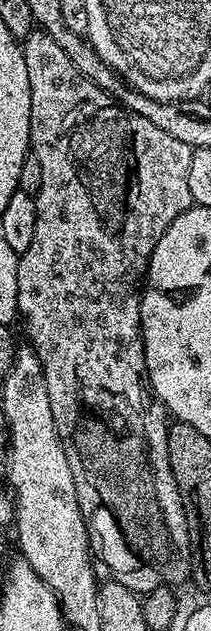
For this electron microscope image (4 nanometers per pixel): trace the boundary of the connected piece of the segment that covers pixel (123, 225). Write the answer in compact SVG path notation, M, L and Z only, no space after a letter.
M35 28L31 31L23 40L21 51L27 64L27 76L31 80L29 144L32 157L37 158L39 168L43 168L43 184L39 184L39 192L35 195L35 237L31 239L31 248L27 248L27 252L20 254L17 259L17 308L20 317L25 317L25 330L29 333L28 345L32 346L39 356L43 380L47 380L47 396L51 396L51 416L55 416L55 428L59 432L63 452L67 452L67 464L71 464L71 476L75 480L81 514L96 545L97 542L101 545L101 558L105 561L106 568L113 573L110 574L112 581L123 584L129 590L136 590L141 596L160 586L177 588L180 587L180 582L191 578L185 562L187 522L177 484L170 478L169 467L166 466L165 428L161 410L149 399L141 381L142 357L145 355L141 339L141 291L145 272L149 268L149 257L151 252L155 252L155 244L159 244L159 236L163 236L169 225L194 205L191 184L187 184L194 149L183 144L183 140L175 140L175 136L170 136L157 125L151 124L151 120L126 110L120 102L114 102L95 84L91 84L91 80L80 74L75 64L71 64L71 60L67 60L67 52L63 52L63 48L59 48L59 44L51 40L46 30Z

